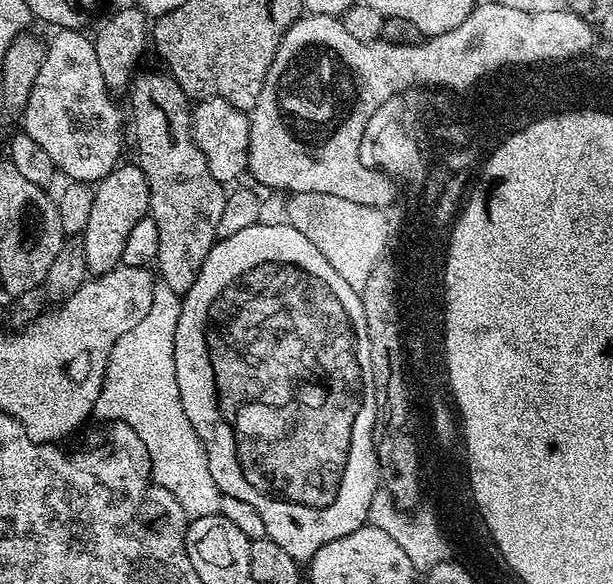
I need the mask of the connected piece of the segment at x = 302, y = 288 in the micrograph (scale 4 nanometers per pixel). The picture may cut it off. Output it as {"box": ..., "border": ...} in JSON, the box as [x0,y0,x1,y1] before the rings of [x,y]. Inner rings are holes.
{"box":[174,223,378,563],"border":[[[261,223],[246,227],[246,231],[238,231],[238,235],[230,235],[217,240],[210,251],[210,255],[202,263],[200,274],[194,283],[194,287],[190,287],[190,291],[183,294],[180,318],[178,319],[178,327],[174,335],[174,363],[176,364],[176,378],[178,379],[178,391],[182,399],[182,407],[190,419],[194,431],[200,436],[200,442],[204,445],[206,459],[210,467],[210,475],[214,475],[214,483],[223,496],[242,499],[245,503],[250,503],[250,507],[254,507],[254,511],[258,511],[258,515],[262,515],[262,523],[266,523],[266,536],[274,543],[278,543],[278,547],[284,548],[297,562],[308,563],[312,560],[315,553],[320,548],[325,547],[326,544],[342,539],[344,536],[350,535],[351,532],[358,531],[366,525],[370,503],[374,499],[378,488],[378,464],[374,440],[377,417],[376,384],[374,383],[372,348],[370,347],[370,335],[366,327],[366,315],[360,302],[359,292],[352,289],[350,283],[346,283],[346,279],[342,279],[342,275],[338,275],[338,271],[334,271],[334,267],[330,267],[330,263],[326,263],[326,255],[322,255],[322,251],[318,251],[318,247],[314,247],[314,243],[310,243],[310,239],[306,239],[306,235],[302,235],[302,231],[298,231],[287,223],[281,223],[281,225]]]}

